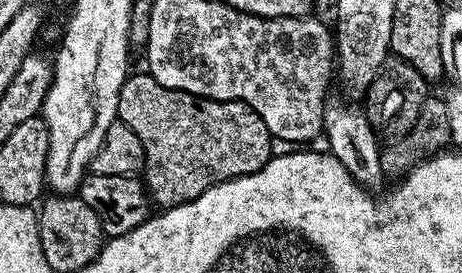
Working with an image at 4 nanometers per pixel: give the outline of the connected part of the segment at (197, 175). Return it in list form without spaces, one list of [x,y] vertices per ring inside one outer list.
[[[147,72],[134,74],[128,76],[121,86],[121,94],[116,112],[119,121],[126,123],[134,132],[134,136],[138,136],[138,140],[142,140],[144,170],[146,171],[146,175],[148,174],[148,178],[146,177],[146,186],[150,191],[151,201],[155,205],[157,202],[160,208],[181,206],[183,202],[192,202],[198,196],[202,196],[202,192],[206,192],[210,187],[218,185],[219,182],[231,182],[232,179],[240,178],[243,174],[257,174],[266,165],[268,159],[273,157],[274,150],[272,150],[272,145],[274,145],[274,139],[269,134],[266,124],[248,107],[247,102],[217,102],[210,98],[197,98],[195,94],[186,94],[182,90],[171,90],[162,84],[158,84],[158,80],[154,80],[151,74]]]

